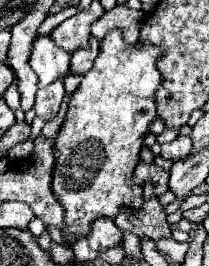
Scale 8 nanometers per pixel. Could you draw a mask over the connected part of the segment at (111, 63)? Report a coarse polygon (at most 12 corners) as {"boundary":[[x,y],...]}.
{"boundary":[[120,30],[68,102],[52,194],[66,244],[140,210],[160,48]]}

